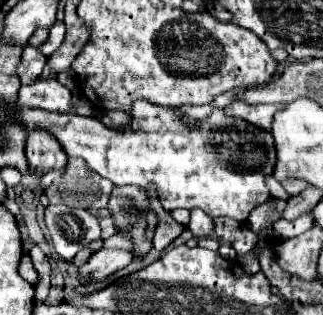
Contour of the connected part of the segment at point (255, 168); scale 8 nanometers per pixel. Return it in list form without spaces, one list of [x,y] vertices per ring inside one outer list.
[[[134,100],[130,108],[130,122],[120,128],[108,128],[94,116],[86,118],[34,108],[18,108],[16,120],[22,122],[28,132],[32,128],[44,128],[52,132],[68,156],[84,158],[94,172],[100,172],[116,186],[134,184],[146,190],[152,186],[166,210],[202,208],[212,218],[232,218],[236,222],[246,222],[250,212],[270,198],[264,178],[270,176],[276,166],[276,144],[272,134],[242,118],[224,114],[224,110],[214,104],[186,104],[180,108],[166,108],[148,100]]]

